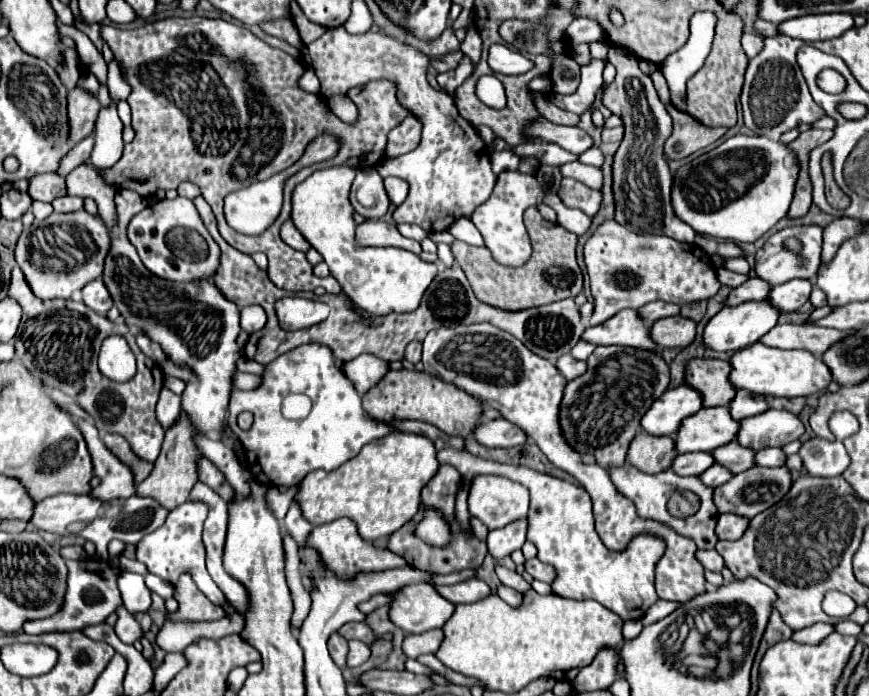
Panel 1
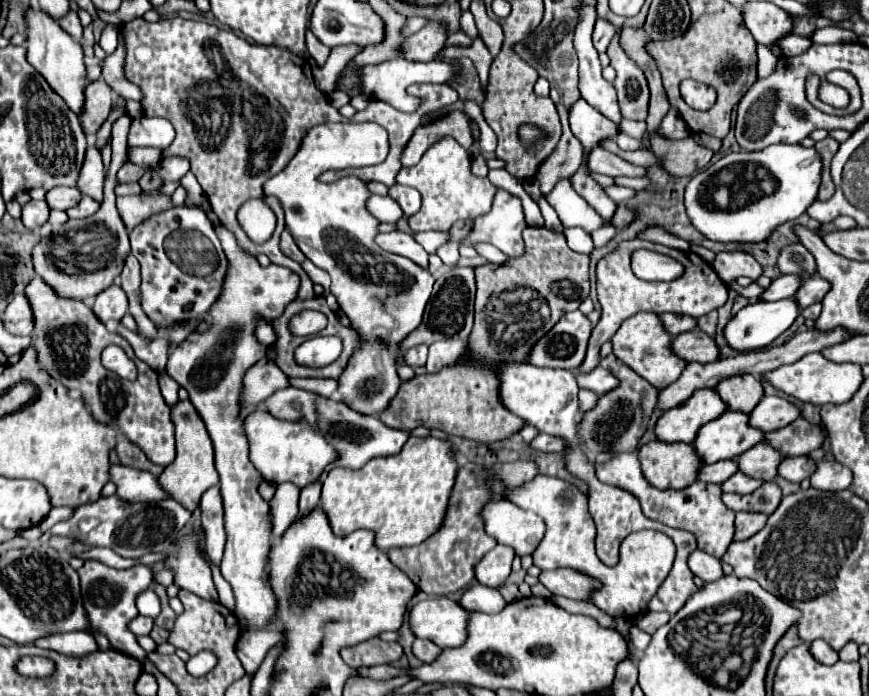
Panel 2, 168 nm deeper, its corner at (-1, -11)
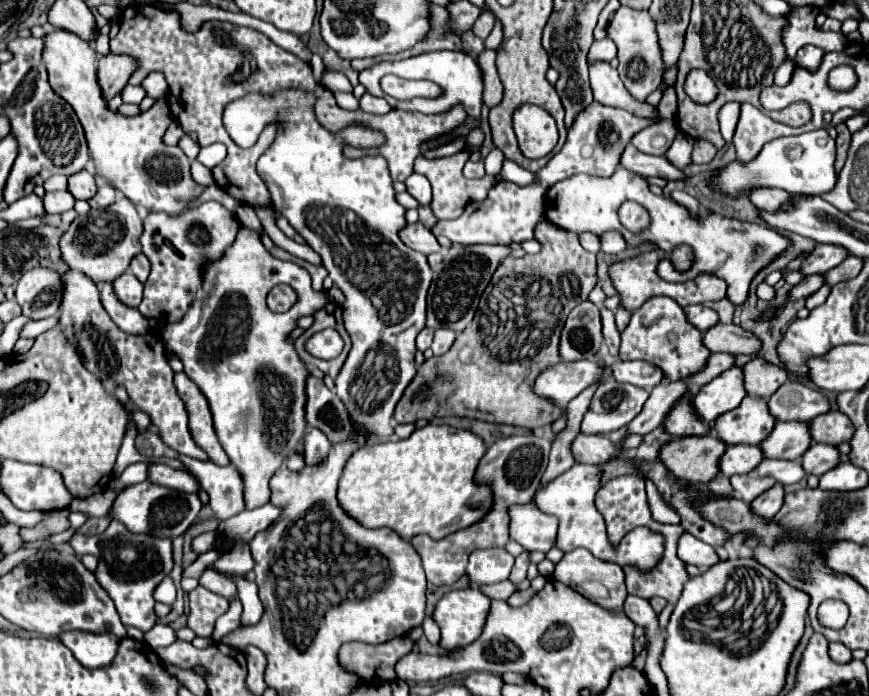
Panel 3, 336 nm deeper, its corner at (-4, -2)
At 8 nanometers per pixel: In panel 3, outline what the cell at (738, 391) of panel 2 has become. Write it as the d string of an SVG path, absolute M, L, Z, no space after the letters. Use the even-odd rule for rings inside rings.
M752 358L748 364L742 366L742 370L744 370L744 388L748 396L760 396L768 400L786 382L784 370L760 358Z

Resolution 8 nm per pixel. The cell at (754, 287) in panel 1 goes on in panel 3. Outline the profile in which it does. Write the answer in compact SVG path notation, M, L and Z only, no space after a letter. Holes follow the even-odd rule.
M818 244L812 254L806 254L802 258L800 274L804 278L812 276L812 274L826 274L828 270L832 270L834 266L838 266L846 256L848 256L848 252L844 248L840 248L840 246Z

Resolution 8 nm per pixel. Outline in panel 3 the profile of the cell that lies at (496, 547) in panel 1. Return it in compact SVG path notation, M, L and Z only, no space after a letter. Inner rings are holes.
M488 548L488 550L474 550L468 562L468 578L472 584L496 584L508 580L512 570L514 556L508 554L506 548Z

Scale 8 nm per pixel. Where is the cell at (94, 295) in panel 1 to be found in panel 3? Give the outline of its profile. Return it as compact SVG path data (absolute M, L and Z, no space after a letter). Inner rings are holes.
M122 274L118 276L114 282L114 294L116 298L126 304L126 306L132 306L132 308L138 308L140 300L142 300L142 284L132 276L132 274Z

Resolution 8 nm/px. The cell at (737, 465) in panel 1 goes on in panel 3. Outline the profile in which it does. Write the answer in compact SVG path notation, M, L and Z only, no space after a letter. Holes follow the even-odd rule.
M776 422L774 430L760 442L764 458L796 460L812 444L806 422Z

